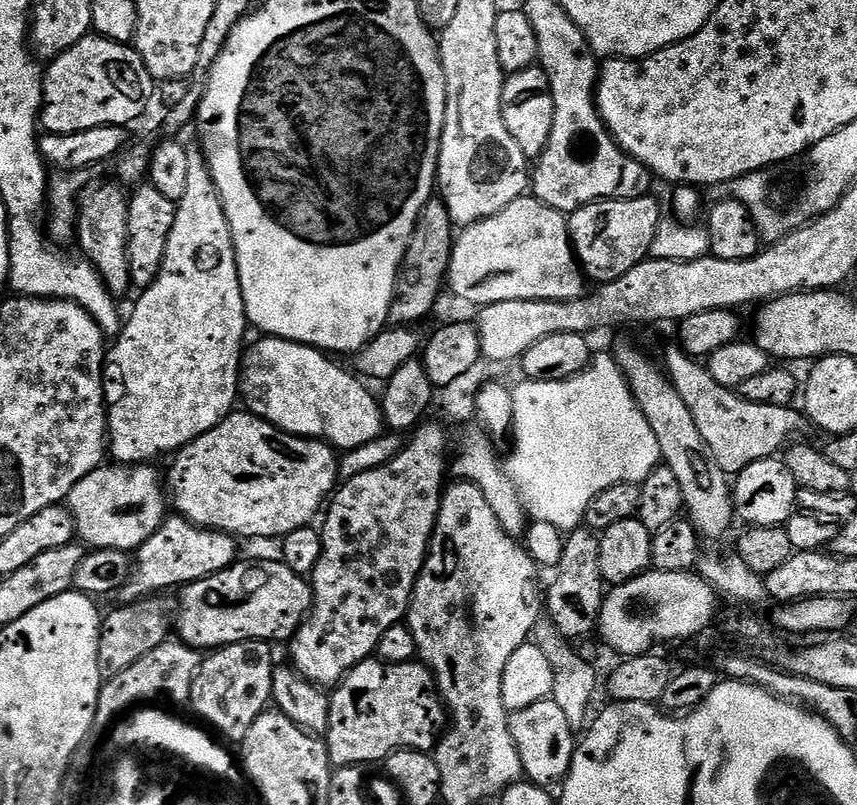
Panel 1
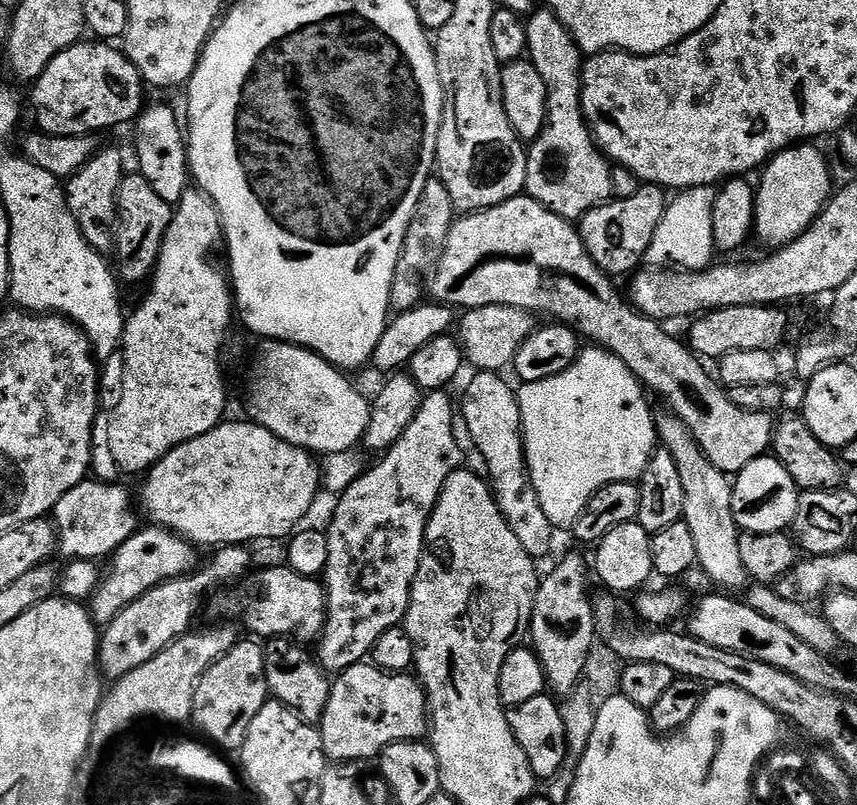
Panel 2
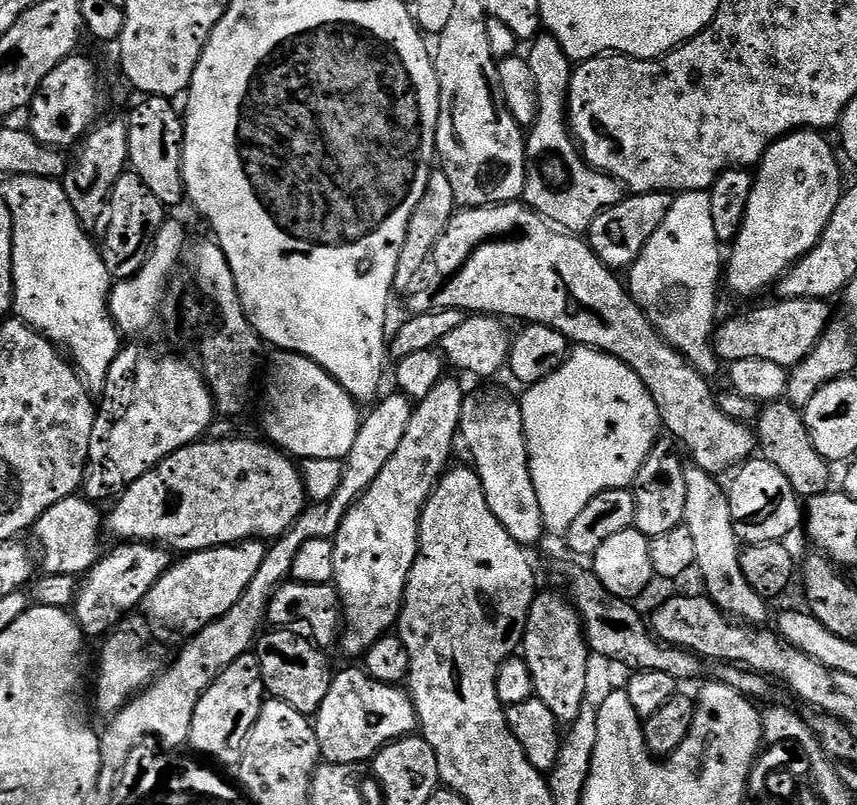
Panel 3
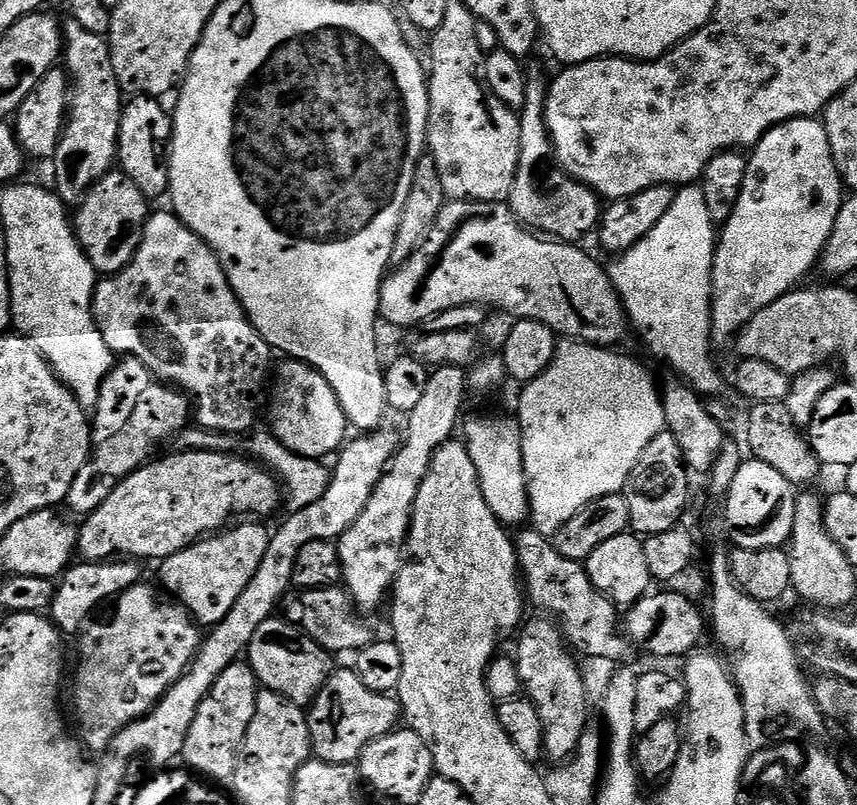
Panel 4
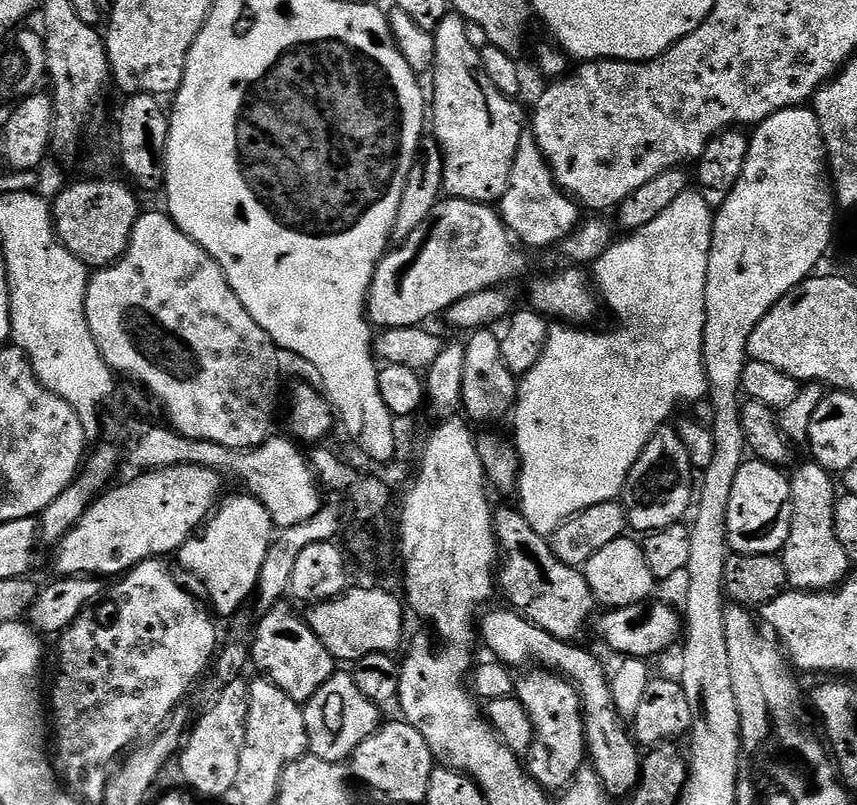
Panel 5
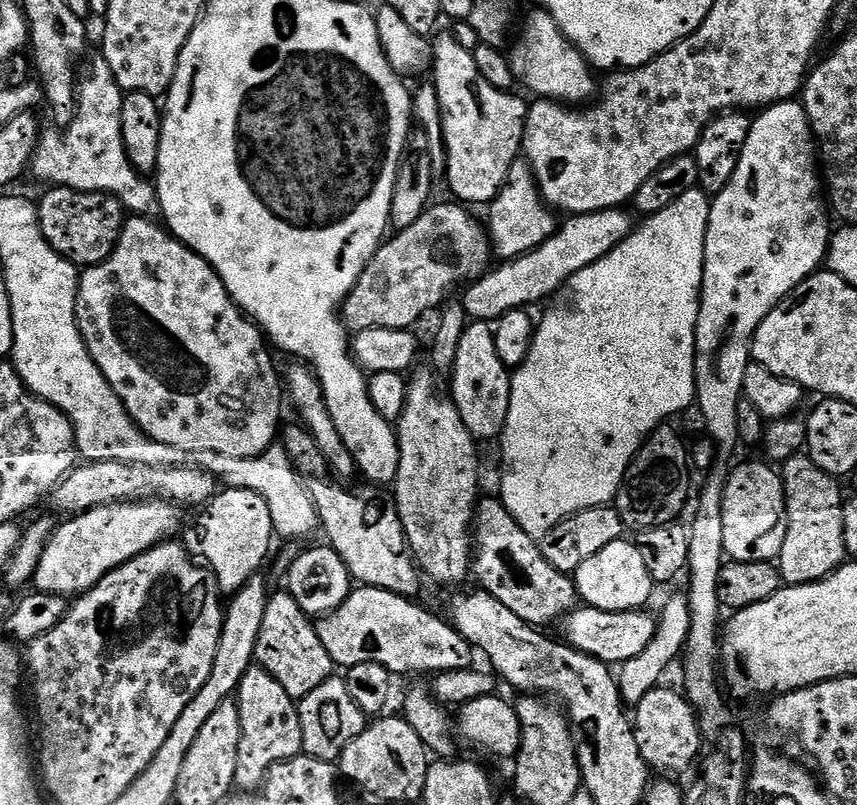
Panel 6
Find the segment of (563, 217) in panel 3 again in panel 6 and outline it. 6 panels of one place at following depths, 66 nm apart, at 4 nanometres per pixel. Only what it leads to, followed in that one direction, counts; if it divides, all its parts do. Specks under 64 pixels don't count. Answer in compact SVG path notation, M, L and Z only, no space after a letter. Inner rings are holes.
M517 159L512 165L508 181L491 204L487 205L488 220L486 228L490 233L490 243L495 259L507 262L517 256L525 256L534 251L542 242L546 242L558 230L557 213L549 208L540 195L540 188L536 185L536 176L532 173L532 166L527 159Z

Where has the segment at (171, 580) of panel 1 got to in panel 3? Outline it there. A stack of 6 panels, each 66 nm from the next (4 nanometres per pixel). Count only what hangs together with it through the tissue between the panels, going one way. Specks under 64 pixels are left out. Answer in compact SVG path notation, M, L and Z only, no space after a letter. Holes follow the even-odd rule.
M120 542L113 552L105 551L101 555L100 561L88 572L84 573L79 581L76 598L74 601L74 615L76 624L84 632L85 637L92 636L105 637L117 627L116 624L132 607L143 605L146 594L150 594L150 586L162 578L162 574L170 567L170 555L167 547L159 544L149 544L147 542Z

